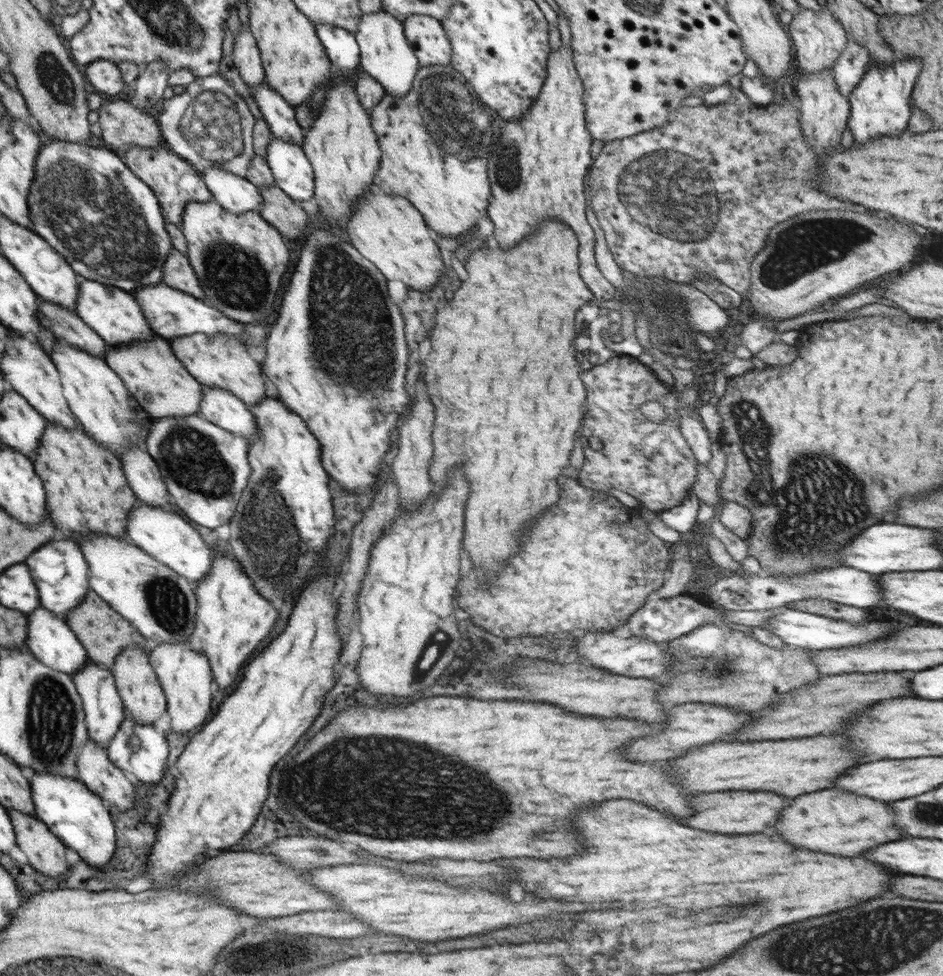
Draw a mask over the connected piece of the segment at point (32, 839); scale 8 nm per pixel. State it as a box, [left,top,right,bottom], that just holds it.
[8,809,68,878]

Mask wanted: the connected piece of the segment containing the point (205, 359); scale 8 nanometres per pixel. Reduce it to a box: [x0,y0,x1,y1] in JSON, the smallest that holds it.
[169,333,264,406]

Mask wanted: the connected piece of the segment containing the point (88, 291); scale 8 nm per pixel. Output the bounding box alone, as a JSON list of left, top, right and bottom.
[75,277,158,346]

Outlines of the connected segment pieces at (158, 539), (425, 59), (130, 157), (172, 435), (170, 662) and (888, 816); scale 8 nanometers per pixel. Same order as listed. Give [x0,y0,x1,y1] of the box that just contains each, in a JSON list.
[[127,500,212,584],[403,15,452,67],[125,143,213,228],[146,413,251,529],[150,643,212,736],[774,787,902,858]]

